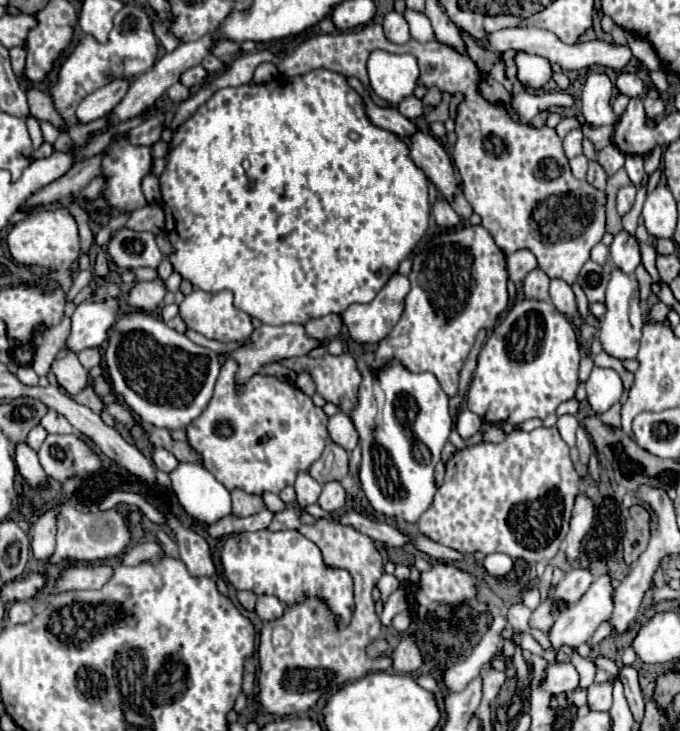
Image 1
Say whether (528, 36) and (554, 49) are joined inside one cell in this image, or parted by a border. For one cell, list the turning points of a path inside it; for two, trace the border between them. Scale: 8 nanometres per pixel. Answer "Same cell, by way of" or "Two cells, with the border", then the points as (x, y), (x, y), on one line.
Same cell, by way of (542, 43)

